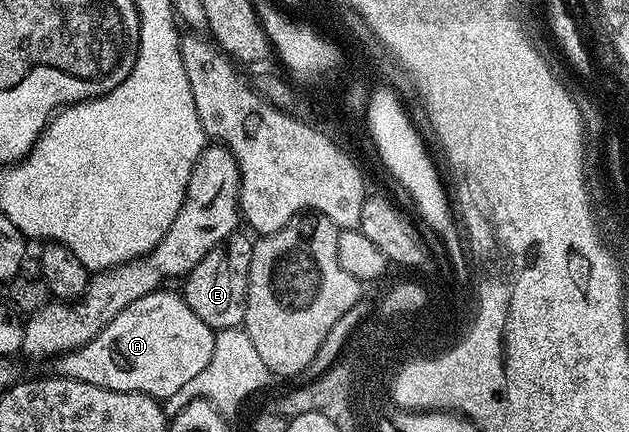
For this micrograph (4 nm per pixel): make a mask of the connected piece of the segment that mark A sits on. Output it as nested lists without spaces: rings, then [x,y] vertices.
[[[168,288],[152,290],[147,296],[127,304],[111,324],[107,324],[85,346],[77,350],[68,350],[56,359],[58,375],[75,380],[83,380],[87,384],[95,384],[99,388],[107,388],[115,392],[139,392],[150,394],[158,400],[167,399],[173,392],[180,390],[187,380],[199,376],[203,368],[207,368],[207,360],[211,360],[211,352],[215,348],[215,331],[185,303],[180,293],[172,294]]]

